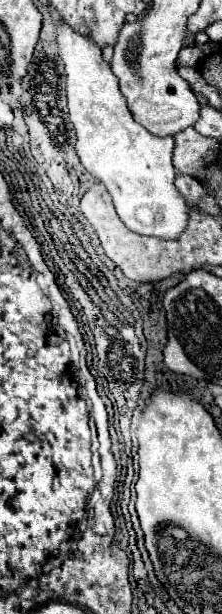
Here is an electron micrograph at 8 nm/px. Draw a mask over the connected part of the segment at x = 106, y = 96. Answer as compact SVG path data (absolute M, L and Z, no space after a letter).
M59 21L57 25L57 43L59 43L59 57L65 63L67 73L67 93L69 93L69 117L77 131L75 151L79 155L81 165L107 187L117 215L121 221L141 235L153 235L161 239L179 239L189 221L189 205L185 197L175 187L175 169L171 165L175 141L173 137L155 137L145 131L139 123L133 121L131 113L127 111L127 103L119 91L117 77L113 75L111 67L103 61L101 49L87 37L75 33L69 25Z

